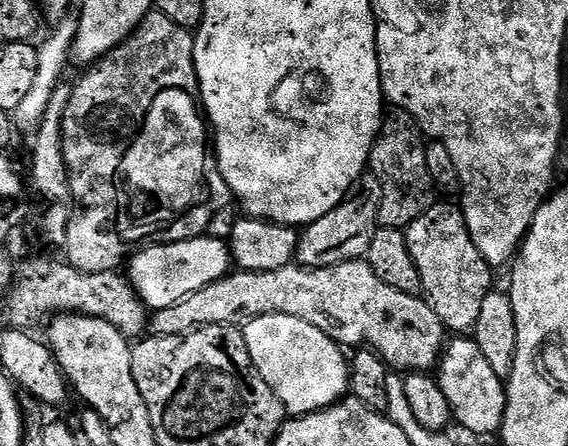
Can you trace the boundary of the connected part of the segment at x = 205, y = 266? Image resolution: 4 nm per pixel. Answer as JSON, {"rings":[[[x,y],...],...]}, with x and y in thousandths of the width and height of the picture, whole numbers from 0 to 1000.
{"rings":[[[350,531],[315,545],[271,545],[234,565],[227,583],[225,623],[243,664],[266,700],[296,693],[310,675],[359,648],[373,630],[387,630],[408,608],[408,570],[400,538]]]}

